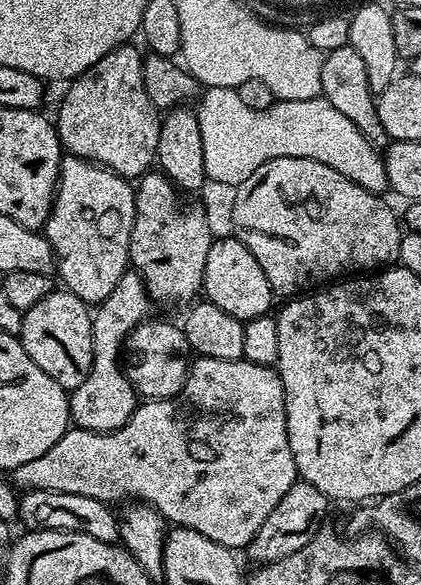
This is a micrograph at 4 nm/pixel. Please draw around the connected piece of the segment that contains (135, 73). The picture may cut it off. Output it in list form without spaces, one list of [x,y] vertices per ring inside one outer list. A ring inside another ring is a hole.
[[[124,45],[105,53],[97,65],[70,80],[67,92],[59,103],[57,130],[59,142],[66,154],[79,159],[94,161],[100,167],[108,167],[113,173],[128,181],[138,180],[148,174],[156,162],[157,137],[159,136],[160,112],[149,101],[143,84],[143,55],[135,45]]]

